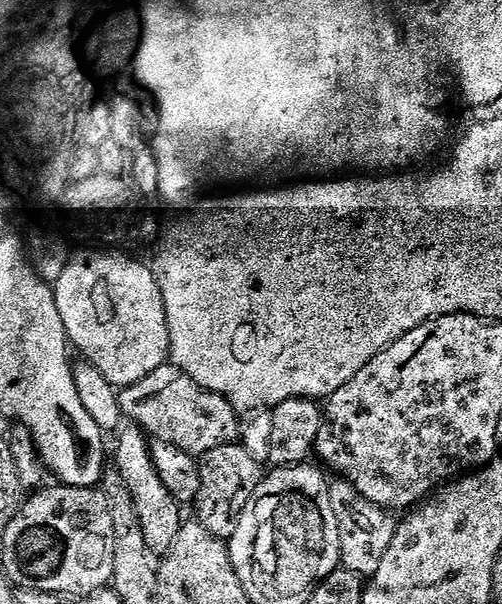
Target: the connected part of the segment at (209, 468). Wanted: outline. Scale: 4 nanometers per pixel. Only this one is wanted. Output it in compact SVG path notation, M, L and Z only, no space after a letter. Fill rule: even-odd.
M242 445L218 447L202 460L199 476L201 489L199 498L195 500L194 510L199 510L197 521L213 537L230 541L233 533L237 533L237 525L241 521L247 504L256 498L260 490L259 478L264 468L246 452ZM256 490L256 491L255 491Z

